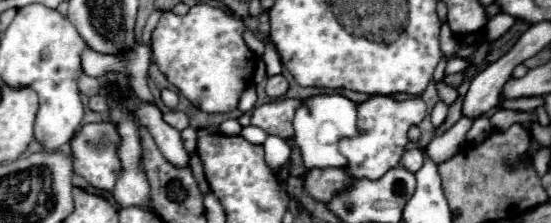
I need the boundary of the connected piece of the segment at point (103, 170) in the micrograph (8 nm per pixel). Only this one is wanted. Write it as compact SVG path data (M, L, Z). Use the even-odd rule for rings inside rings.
M104 121L104 123L88 123L84 125L76 137L70 143L72 147L72 163L74 163L74 173L84 177L92 187L102 189L102 191L112 191L120 173L122 173L122 163L118 157L118 147L120 147L120 135L114 123Z

